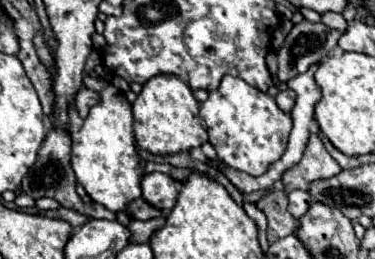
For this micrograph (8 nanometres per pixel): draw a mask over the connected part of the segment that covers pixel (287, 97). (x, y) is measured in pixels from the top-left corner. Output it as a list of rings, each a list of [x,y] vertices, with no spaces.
[[[282,89],[282,91],[276,95],[276,103],[278,103],[278,107],[280,107],[282,111],[290,113],[290,109],[294,107],[294,91]]]

